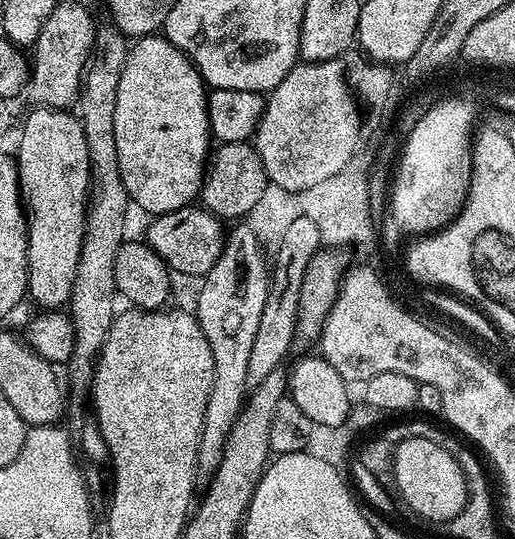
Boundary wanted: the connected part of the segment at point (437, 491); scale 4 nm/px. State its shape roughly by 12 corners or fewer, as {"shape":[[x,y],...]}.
{"shape":[[432,440],[395,445],[394,485],[407,508],[453,523],[468,475]]}

